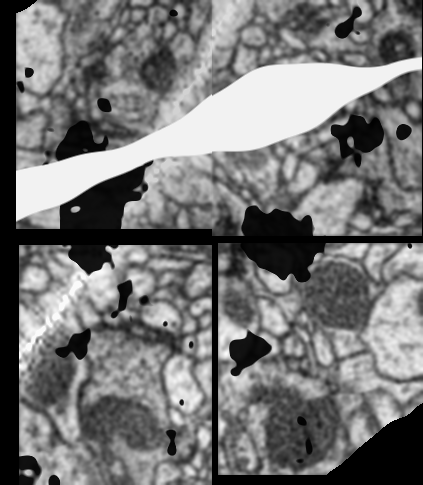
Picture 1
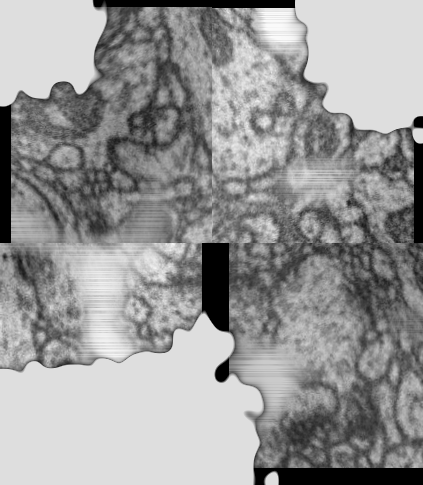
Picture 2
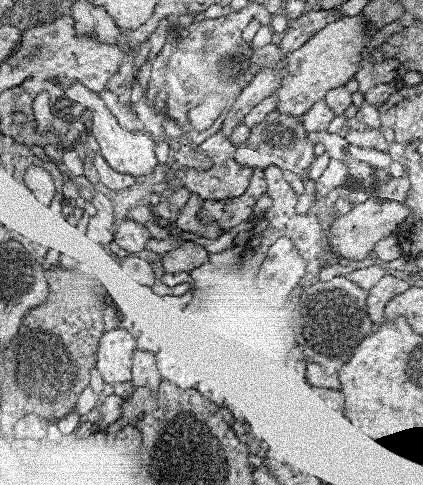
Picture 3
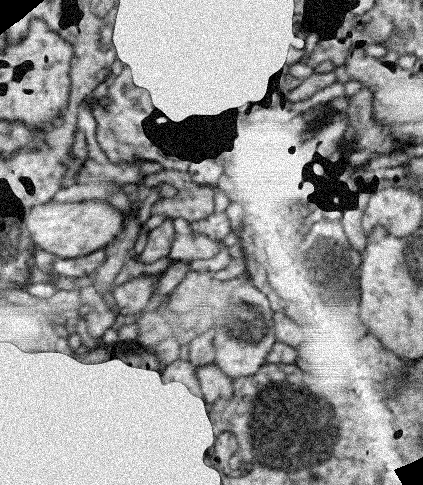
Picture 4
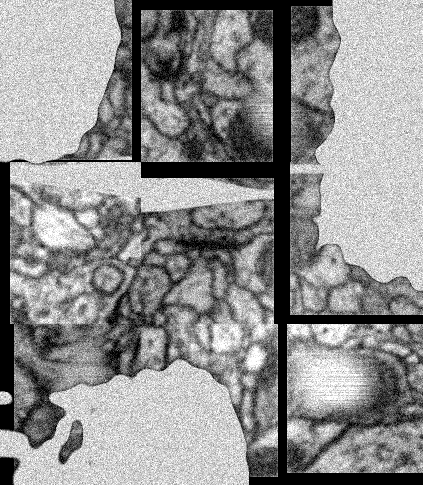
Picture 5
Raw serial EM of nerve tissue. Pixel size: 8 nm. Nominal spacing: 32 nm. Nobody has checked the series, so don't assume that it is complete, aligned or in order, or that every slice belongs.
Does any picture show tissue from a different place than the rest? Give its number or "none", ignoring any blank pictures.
2

